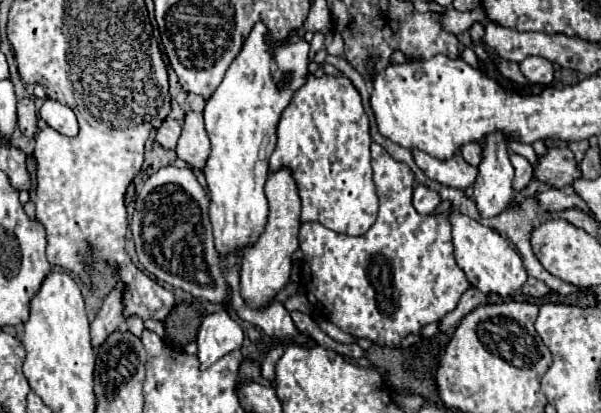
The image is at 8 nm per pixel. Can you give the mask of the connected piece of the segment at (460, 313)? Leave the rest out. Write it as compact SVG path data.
M469 287L469 289L461 295L457 307L439 321L439 331L447 331L447 329L455 327L467 313L471 313L475 307L479 307L479 305L483 305L483 303L487 303L487 295L485 295L485 293L479 293L479 289L475 289L475 287Z

